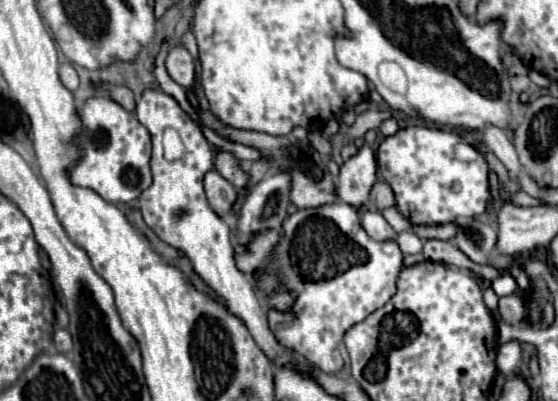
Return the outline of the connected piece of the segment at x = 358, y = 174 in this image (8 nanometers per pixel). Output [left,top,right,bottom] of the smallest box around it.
[337,144,377,208]

